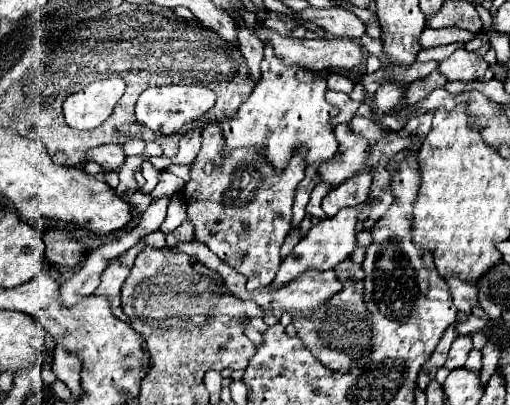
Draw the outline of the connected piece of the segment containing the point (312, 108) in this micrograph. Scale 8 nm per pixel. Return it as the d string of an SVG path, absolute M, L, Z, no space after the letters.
M264 45L262 75L252 95L240 105L234 119L218 123L226 137L226 151L236 147L262 147L266 149L268 161L276 169L284 169L296 147L308 147L308 165L328 161L338 151L338 141L330 119L338 115L338 109L324 99L326 83L320 71L310 71L296 63L284 65L284 59L276 57L272 45Z

